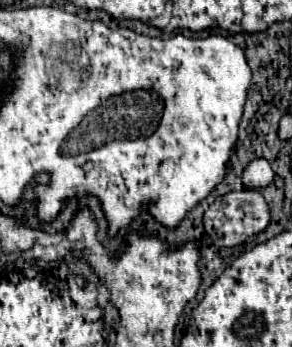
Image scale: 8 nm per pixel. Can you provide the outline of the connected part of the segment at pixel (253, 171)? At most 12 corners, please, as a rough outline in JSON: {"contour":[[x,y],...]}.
{"contour":[[253,159],[241,179],[247,189],[261,189],[273,181],[267,159]]}

